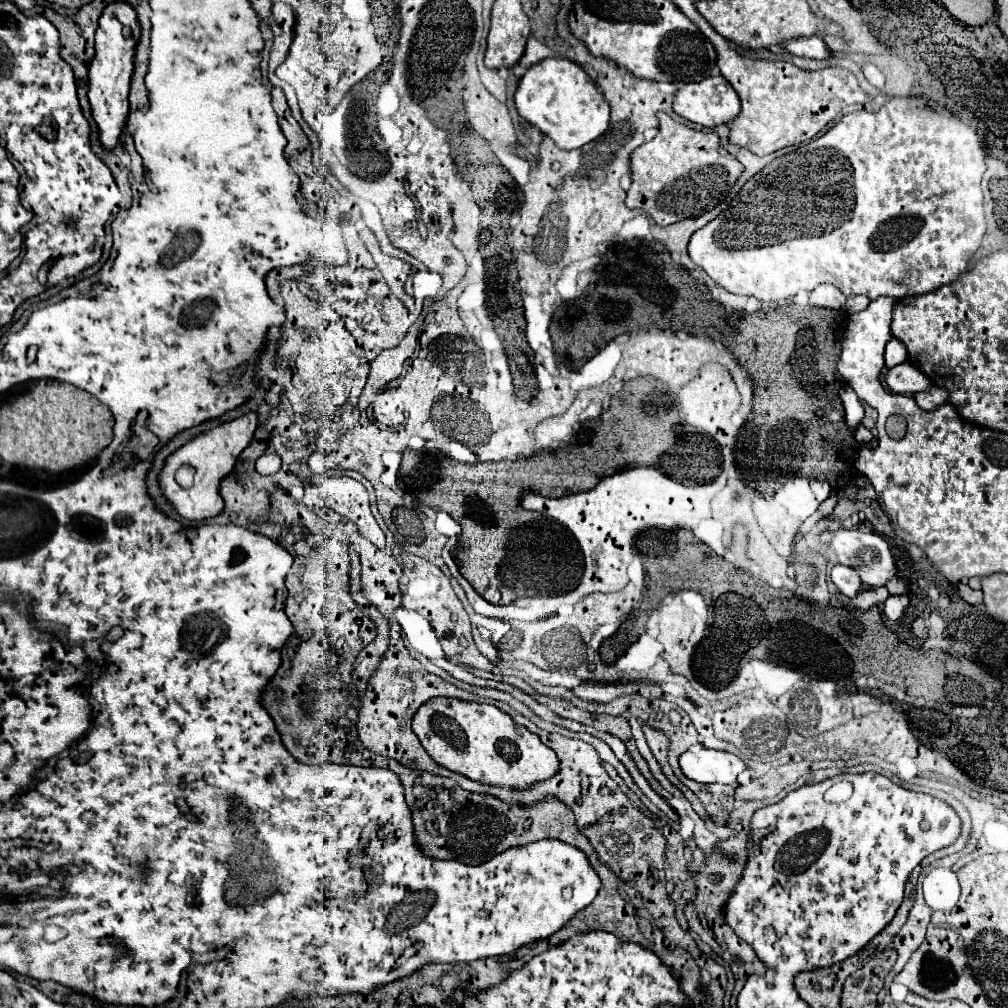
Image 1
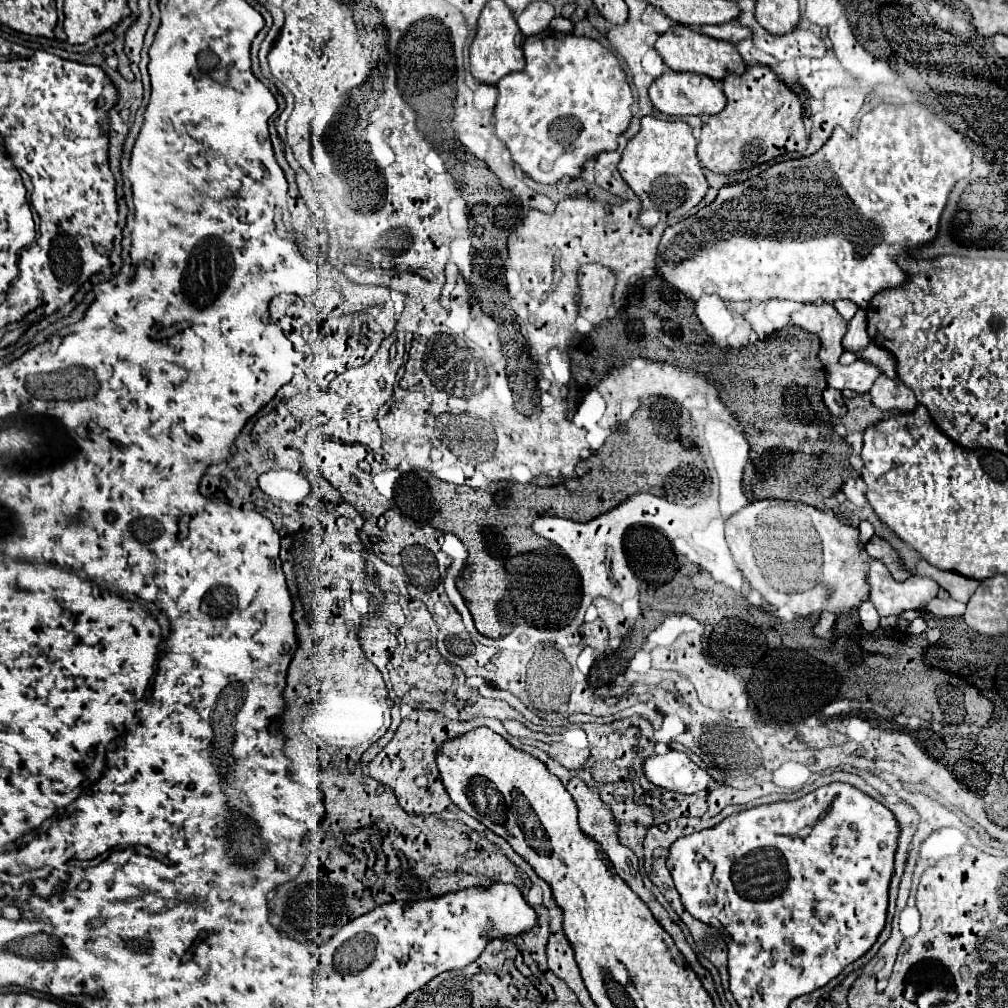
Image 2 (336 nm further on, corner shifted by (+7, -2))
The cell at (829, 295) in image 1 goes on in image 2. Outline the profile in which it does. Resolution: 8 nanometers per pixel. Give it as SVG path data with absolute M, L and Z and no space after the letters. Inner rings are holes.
M807 303L803 305L803 309L791 315L791 321L793 325L813 333L821 341L817 357L825 367L839 361L841 353L845 351L841 339L847 333L847 321L835 311L833 305Z

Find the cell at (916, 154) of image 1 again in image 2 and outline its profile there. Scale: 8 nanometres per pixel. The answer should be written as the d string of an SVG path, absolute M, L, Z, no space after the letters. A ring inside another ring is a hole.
M881 103L861 119L861 125L855 135L847 135L841 127L837 127L831 139L815 155L773 165L771 169L767 169L763 175L755 179L749 179L737 185L727 185L719 191L719 195L715 197L711 205L667 227L657 247L657 273L661 275L661 279L665 279L667 283L671 283L673 287L677 287L679 291L683 291L685 295L693 299L699 299L701 293L717 293L723 301L753 301L753 303L761 303L769 299L793 299L803 303L833 303L839 299L849 299L857 303L859 307L867 307L873 293L879 293L881 289L897 287L903 283L905 273L901 271L899 265L895 265L895 257L905 257L909 249L925 245L933 241L933 237L937 237L939 217L953 185L957 183L957 179L963 179L965 175L971 173L971 152L974 157L981 155L981 158L991 163L991 170L997 170L997 151L995 151L995 160L993 151L975 151L973 135L967 137L957 133L953 127L949 127L945 121L933 115L927 107L921 107L915 103L897 105L897 107Z

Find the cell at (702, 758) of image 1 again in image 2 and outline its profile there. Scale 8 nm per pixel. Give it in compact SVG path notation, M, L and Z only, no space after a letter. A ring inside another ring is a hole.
M669 751L665 755L655 755L643 761L643 775L649 783L677 793L697 793L705 791L709 775L699 769L685 753Z

